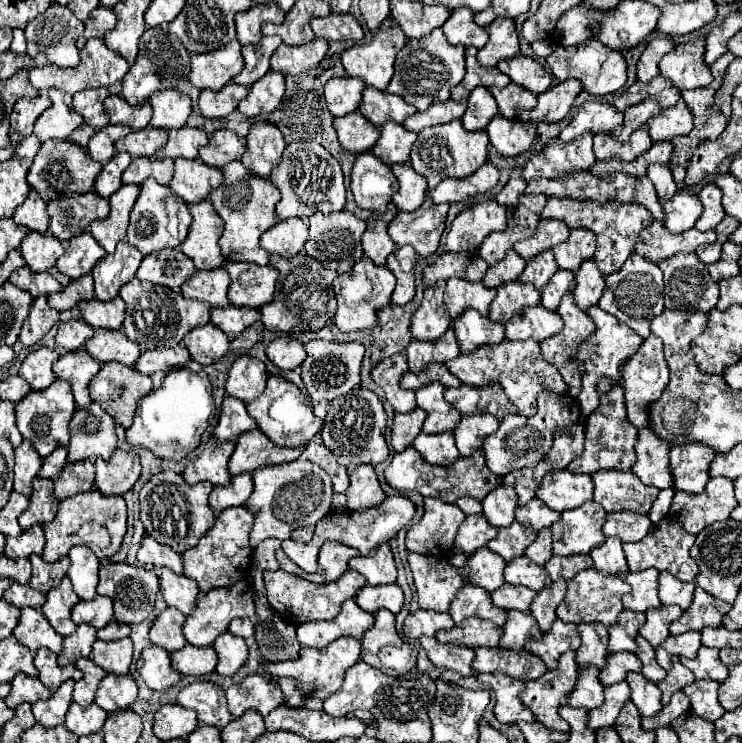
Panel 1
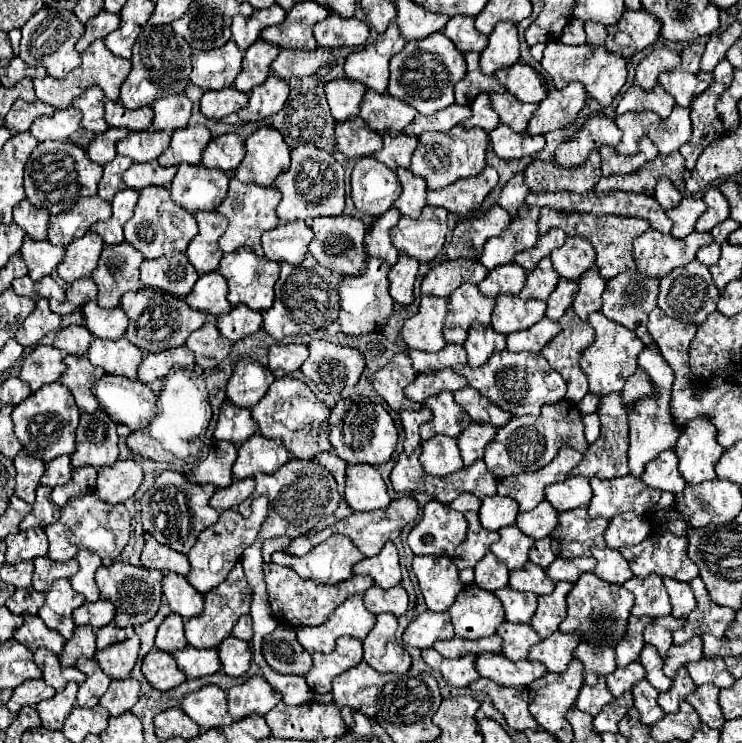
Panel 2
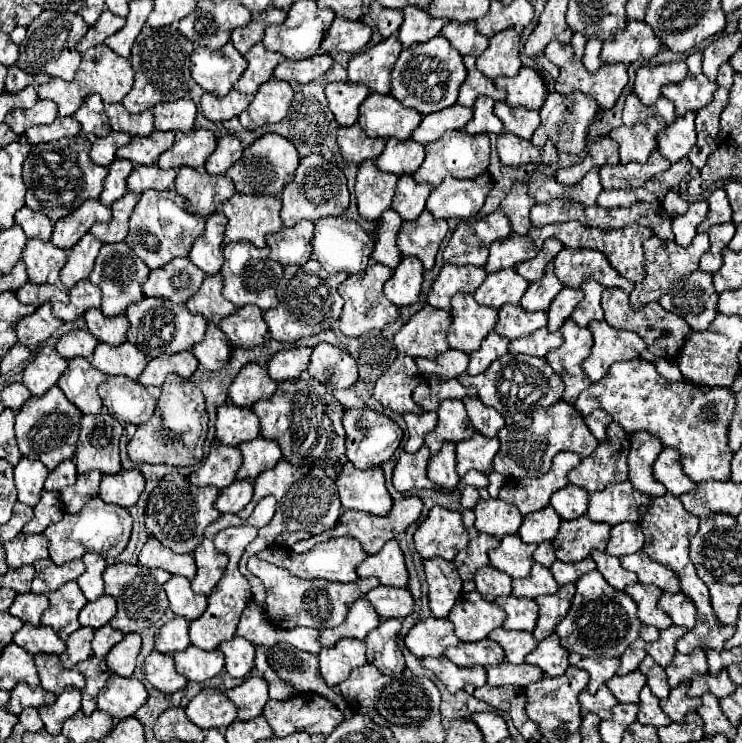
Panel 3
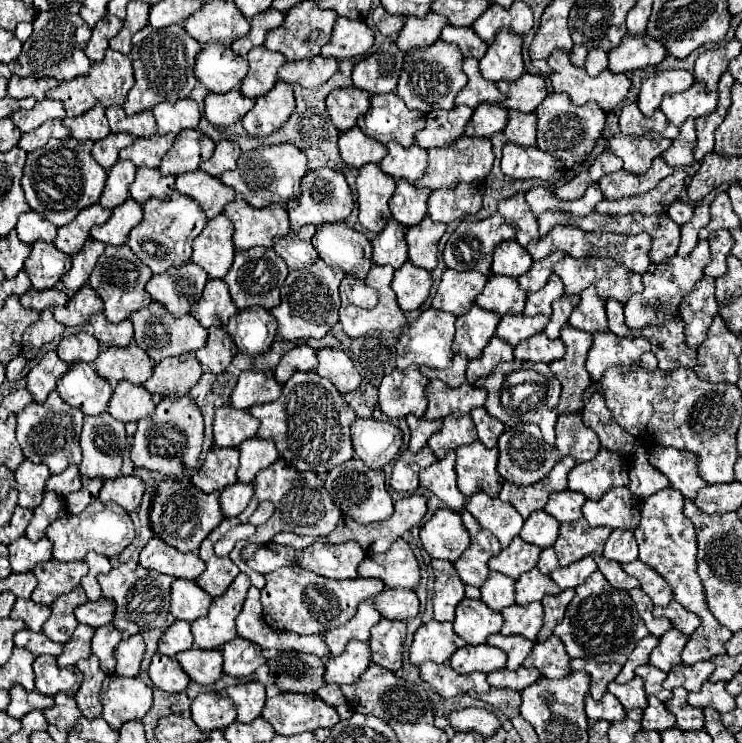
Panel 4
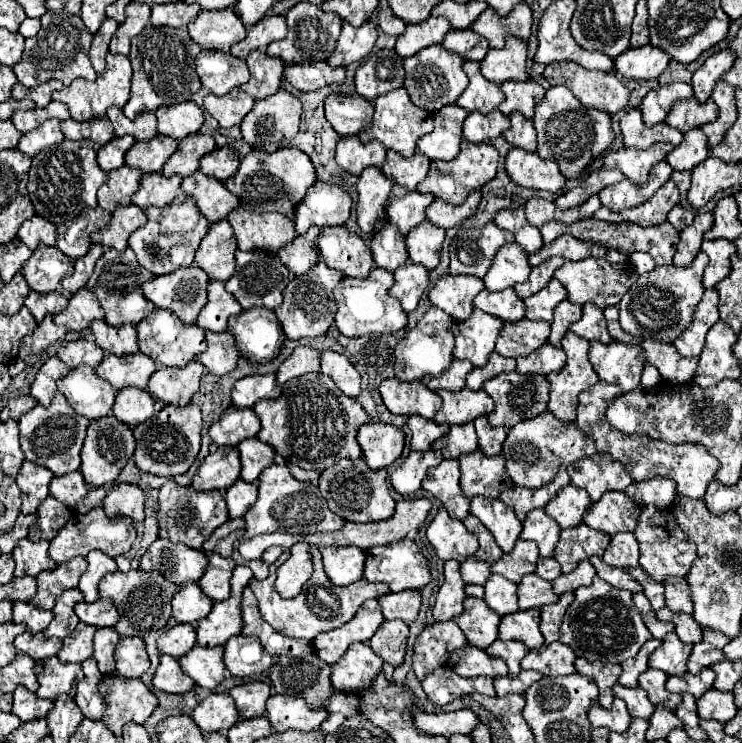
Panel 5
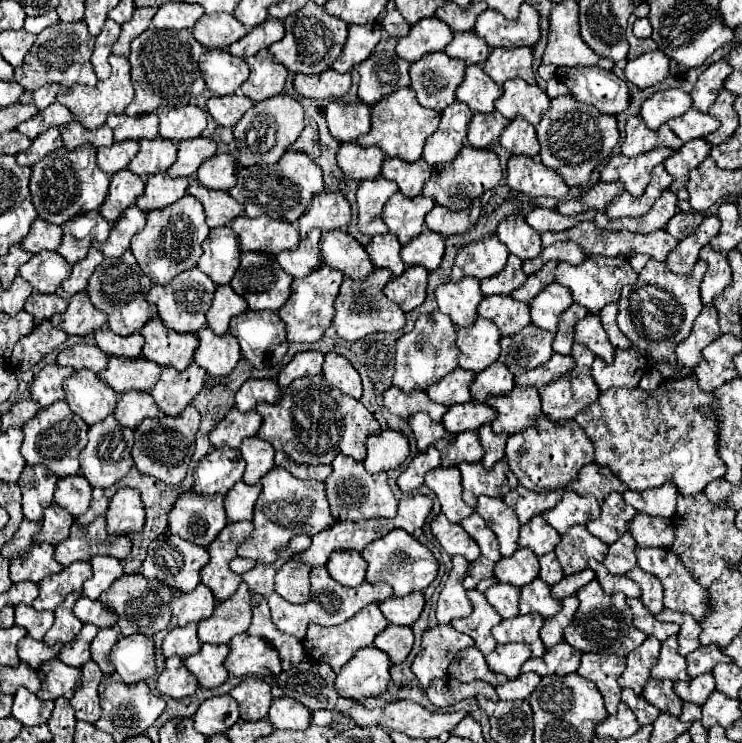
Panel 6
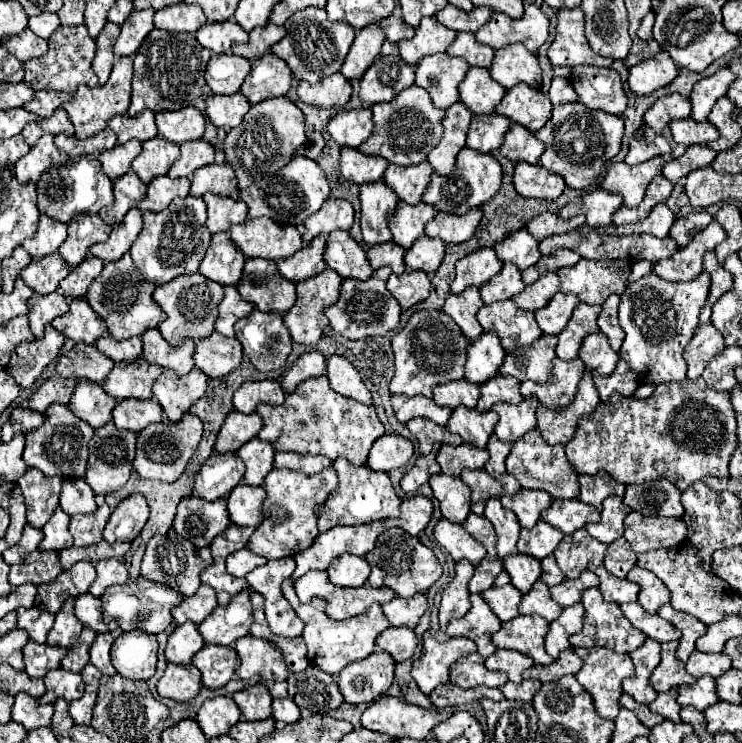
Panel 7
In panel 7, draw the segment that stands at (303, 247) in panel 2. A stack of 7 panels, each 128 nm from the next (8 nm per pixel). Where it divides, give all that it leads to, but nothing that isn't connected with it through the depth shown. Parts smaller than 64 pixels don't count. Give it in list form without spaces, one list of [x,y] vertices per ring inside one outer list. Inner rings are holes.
[[[320,234],[294,256],[278,262],[280,276],[290,282],[300,282],[320,274],[324,268],[328,268],[324,260],[324,248],[326,248],[326,236]]]

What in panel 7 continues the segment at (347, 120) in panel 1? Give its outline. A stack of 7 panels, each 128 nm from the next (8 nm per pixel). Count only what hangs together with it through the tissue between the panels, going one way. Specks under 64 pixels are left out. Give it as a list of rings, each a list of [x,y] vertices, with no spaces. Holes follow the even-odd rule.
[[[342,148],[340,154],[340,172],[348,182],[366,184],[382,180],[388,162],[380,156],[364,156],[354,148]]]

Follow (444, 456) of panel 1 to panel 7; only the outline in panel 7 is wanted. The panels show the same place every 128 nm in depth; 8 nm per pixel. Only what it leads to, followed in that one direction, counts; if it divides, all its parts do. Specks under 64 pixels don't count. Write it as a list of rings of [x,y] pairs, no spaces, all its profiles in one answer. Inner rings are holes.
[[[436,474],[430,480],[434,496],[440,502],[442,516],[454,524],[462,524],[470,514],[470,492],[468,486],[454,476]]]

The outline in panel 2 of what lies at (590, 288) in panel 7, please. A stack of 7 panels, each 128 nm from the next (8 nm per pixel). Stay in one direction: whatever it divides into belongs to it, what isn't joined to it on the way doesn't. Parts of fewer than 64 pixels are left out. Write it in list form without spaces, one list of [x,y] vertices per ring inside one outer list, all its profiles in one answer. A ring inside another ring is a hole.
[[[582,236],[566,238],[564,246],[552,250],[550,258],[554,270],[568,280],[578,280],[584,272],[596,268],[596,252],[592,244]]]

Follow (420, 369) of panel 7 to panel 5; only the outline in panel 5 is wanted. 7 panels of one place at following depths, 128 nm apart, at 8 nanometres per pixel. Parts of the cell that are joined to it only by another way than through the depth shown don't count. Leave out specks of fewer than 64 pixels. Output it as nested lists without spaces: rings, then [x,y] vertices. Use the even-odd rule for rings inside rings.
[[[432,306],[422,320],[416,324],[414,330],[410,330],[396,346],[394,356],[396,356],[396,364],[394,364],[394,374],[398,380],[402,382],[418,382],[424,376],[440,376],[442,372],[446,372],[454,360],[452,356],[454,352],[454,336],[452,336],[452,318]]]

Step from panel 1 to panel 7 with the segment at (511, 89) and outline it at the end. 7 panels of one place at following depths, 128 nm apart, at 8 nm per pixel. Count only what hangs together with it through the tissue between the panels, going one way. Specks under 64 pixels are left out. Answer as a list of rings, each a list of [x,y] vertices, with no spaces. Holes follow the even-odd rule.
[[[514,124],[508,130],[504,144],[500,146],[500,156],[508,158],[514,164],[528,162],[528,164],[536,166],[542,152],[544,152],[544,144],[540,144],[540,140],[536,140],[536,136],[520,124]]]

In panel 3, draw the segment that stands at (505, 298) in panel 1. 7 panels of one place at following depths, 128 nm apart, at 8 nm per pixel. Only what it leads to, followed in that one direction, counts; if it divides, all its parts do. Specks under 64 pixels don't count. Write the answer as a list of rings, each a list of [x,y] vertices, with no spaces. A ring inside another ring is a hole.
[[[504,306],[498,310],[498,322],[494,332],[510,340],[528,336],[538,328],[544,328],[548,316],[544,312],[524,312],[522,306]]]

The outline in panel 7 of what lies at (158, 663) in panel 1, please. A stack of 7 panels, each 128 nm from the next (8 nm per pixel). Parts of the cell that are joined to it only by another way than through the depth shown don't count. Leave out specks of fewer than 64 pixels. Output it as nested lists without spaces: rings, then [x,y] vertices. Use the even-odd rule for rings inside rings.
[[[168,664],[156,688],[162,698],[170,698],[176,702],[188,702],[198,694],[200,682],[202,682],[202,674],[194,664],[188,664],[188,666]]]

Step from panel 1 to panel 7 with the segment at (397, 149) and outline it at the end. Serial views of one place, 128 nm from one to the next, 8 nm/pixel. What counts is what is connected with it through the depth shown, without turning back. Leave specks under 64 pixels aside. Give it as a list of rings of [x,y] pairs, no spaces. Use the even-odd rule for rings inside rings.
[[[424,160],[416,166],[408,166],[408,168],[400,168],[400,166],[388,166],[388,170],[384,172],[384,182],[386,186],[390,186],[398,198],[406,204],[418,204],[422,200],[424,190],[430,184],[430,176],[432,176],[432,166]]]

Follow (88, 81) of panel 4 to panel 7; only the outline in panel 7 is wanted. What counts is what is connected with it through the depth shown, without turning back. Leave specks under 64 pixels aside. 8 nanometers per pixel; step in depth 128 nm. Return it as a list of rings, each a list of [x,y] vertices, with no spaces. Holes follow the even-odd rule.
[[[118,58],[114,62],[110,80],[104,86],[78,86],[74,98],[64,104],[64,110],[68,112],[74,128],[76,128],[76,138],[78,140],[86,140],[94,134],[98,134],[100,130],[104,130],[108,126],[108,120],[114,118],[116,114],[126,114],[128,106],[130,106],[130,82],[132,82],[132,58]]]

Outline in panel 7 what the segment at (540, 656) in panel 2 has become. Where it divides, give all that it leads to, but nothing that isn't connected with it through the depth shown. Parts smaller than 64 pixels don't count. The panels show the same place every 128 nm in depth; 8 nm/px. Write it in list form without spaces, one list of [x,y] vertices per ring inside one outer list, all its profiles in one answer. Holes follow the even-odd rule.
[[[570,648],[570,650],[562,652],[562,656],[558,660],[554,660],[554,664],[528,668],[528,672],[524,672],[524,678],[536,678],[540,682],[550,682],[550,680],[558,680],[566,674],[576,674],[578,670],[580,670],[580,658]]]

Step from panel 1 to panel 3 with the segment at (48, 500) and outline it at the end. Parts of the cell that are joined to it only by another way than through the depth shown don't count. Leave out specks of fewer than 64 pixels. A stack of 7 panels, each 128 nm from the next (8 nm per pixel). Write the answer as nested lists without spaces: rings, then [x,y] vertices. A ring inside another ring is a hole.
[[[44,490],[40,502],[34,506],[34,518],[22,528],[22,534],[26,534],[26,536],[42,534],[48,528],[48,524],[60,520],[62,516],[64,516],[64,508],[62,508],[58,492]]]

